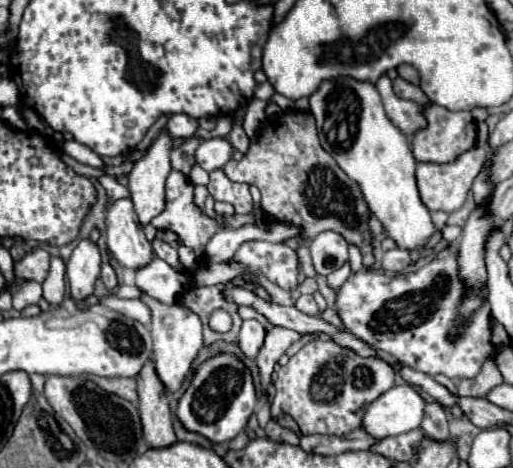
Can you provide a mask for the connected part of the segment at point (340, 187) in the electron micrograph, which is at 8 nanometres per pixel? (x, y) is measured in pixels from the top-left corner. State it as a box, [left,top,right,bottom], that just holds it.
[226,110,376,270]

